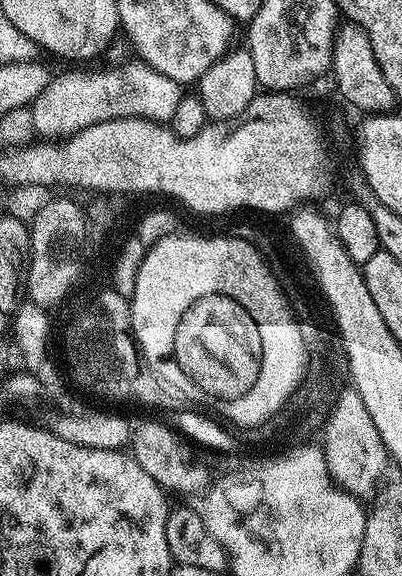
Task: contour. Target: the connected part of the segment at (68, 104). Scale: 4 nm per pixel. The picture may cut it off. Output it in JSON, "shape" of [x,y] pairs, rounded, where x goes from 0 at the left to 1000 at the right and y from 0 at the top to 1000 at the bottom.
{"shape":[[[341,101],[256,125],[154,125],[147,132],[127,130],[85,174],[85,227],[107,245],[144,247],[254,208],[341,205],[418,212],[438,198],[455,165],[455,148]]]}

